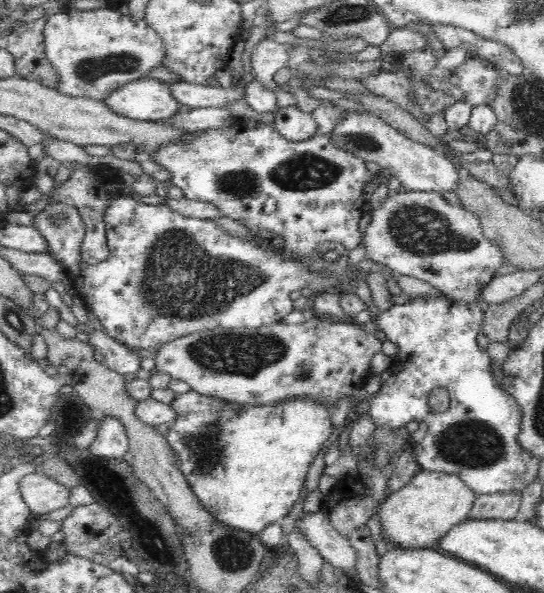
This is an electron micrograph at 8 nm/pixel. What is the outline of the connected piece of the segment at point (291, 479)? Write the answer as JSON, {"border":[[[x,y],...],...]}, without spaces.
{"border":[[[188,391],[188,394],[177,395],[172,403],[179,415],[171,424],[167,439],[180,455],[183,473],[198,503],[210,513],[215,524],[248,532],[257,538],[267,526],[276,522],[281,524],[290,514],[300,498],[310,463],[334,429],[330,412],[318,403],[300,399],[272,406],[240,407]]]}

